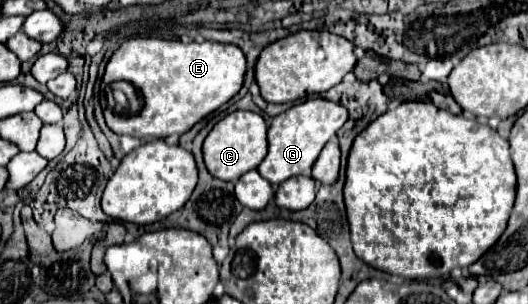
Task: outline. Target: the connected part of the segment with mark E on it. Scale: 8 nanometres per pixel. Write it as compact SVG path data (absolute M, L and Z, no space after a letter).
M134 37L109 59L101 81L105 121L117 135L183 135L203 117L235 97L245 81L245 53L231 43L181 43L160 37Z

